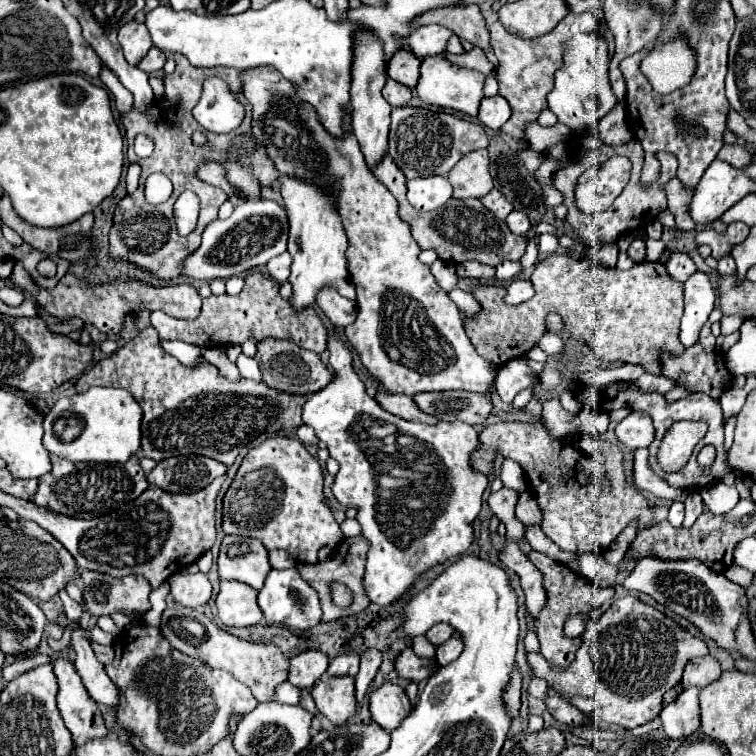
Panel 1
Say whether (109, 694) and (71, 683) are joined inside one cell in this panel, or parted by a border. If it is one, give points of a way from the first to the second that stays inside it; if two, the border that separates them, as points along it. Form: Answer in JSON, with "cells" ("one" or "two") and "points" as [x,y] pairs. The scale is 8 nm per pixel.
{"cells":"two","points":[[74,662],[75,668],[89,696],[102,707]]}

